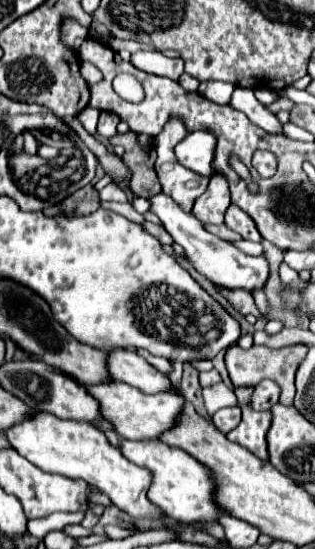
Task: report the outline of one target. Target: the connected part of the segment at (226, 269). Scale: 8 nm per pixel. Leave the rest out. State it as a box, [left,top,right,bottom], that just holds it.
[148,193,268,291]

